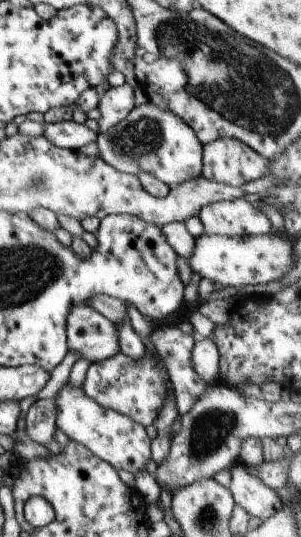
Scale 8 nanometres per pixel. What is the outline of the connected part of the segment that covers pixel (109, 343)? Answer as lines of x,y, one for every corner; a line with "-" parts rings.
73,306
67,317
66,345
79,357
95,364
120,352
118,328
92,306

